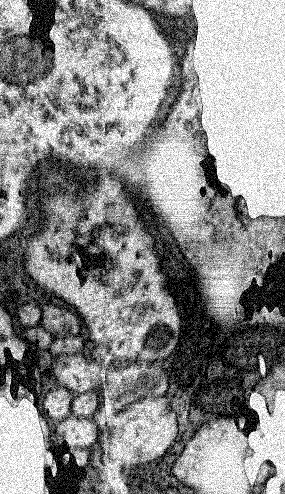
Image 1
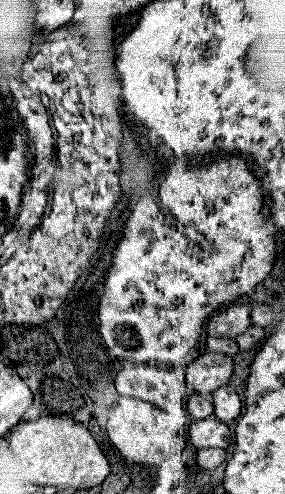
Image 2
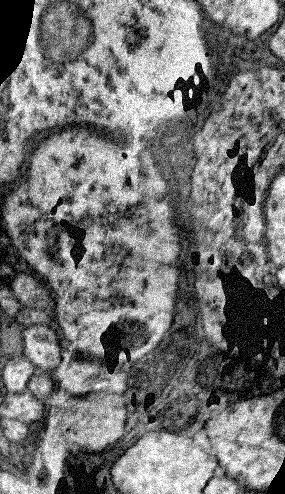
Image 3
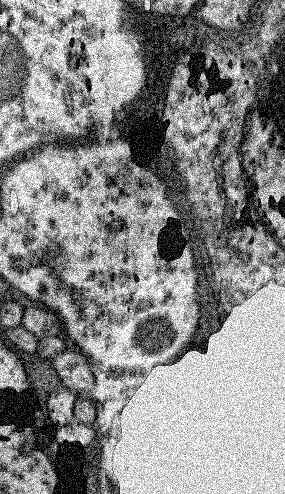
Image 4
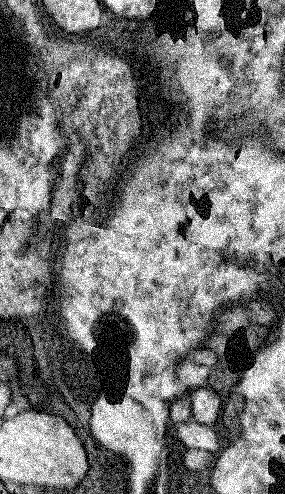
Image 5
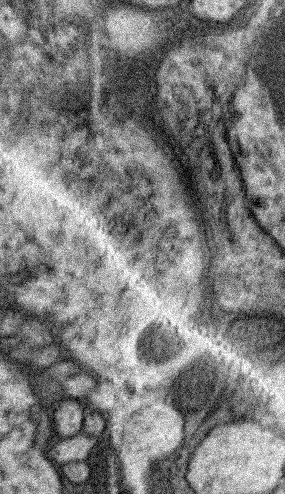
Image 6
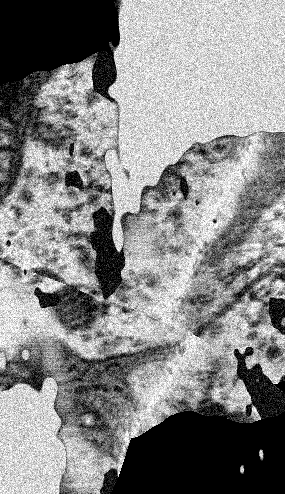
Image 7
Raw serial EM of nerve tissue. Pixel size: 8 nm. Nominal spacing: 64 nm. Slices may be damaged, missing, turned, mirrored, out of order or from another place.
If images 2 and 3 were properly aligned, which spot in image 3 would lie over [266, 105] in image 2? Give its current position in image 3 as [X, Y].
[64, 75]

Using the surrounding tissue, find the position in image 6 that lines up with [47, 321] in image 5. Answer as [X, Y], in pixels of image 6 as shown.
[209, 319]

